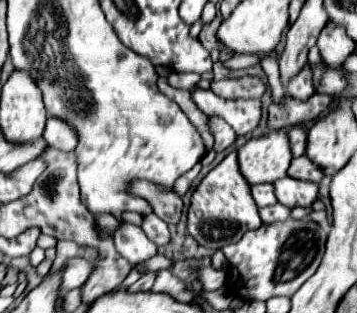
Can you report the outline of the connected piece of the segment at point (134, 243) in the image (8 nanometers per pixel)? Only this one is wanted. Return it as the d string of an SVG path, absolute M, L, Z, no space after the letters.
M122 223L114 233L116 251L130 263L138 265L156 255L156 245L144 235L144 231L132 223Z

